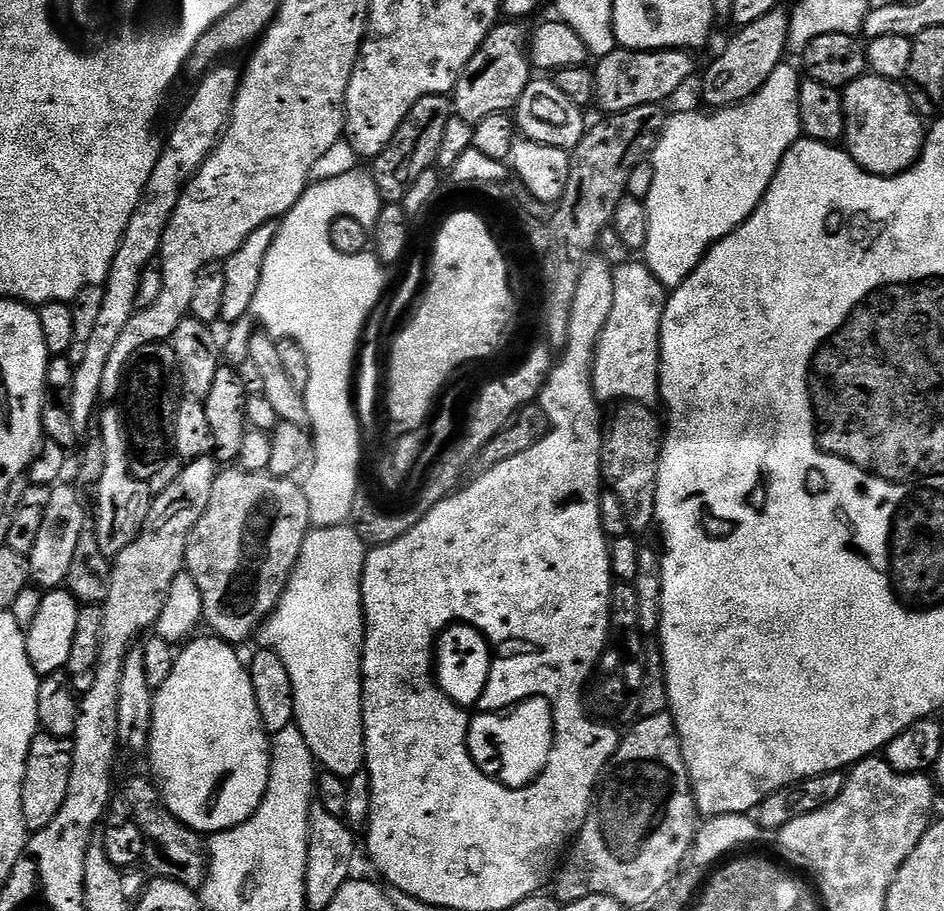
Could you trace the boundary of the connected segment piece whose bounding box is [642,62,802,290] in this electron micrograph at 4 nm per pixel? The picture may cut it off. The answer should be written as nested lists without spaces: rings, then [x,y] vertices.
[[[788,62],[781,63],[749,100],[709,112],[680,112],[665,119],[660,140],[650,157],[650,194],[642,201],[648,221],[642,260],[663,289],[677,288],[713,244],[726,238],[735,228],[742,226],[746,218],[750,218],[766,194],[776,167],[792,145],[801,139],[798,90],[802,76],[797,72]]]

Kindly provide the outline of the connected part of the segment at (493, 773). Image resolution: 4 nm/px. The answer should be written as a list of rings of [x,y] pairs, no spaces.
[[[532,700],[518,708],[518,712],[508,718],[480,718],[472,722],[463,731],[462,750],[466,761],[483,780],[498,788],[518,788],[526,780],[538,780],[538,774],[552,760],[552,752],[556,752],[556,718],[552,718],[552,710],[542,700]]]

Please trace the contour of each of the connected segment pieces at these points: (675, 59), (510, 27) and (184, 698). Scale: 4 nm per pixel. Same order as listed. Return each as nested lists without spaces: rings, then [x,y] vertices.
[[[617,47],[615,52],[608,56],[599,57],[595,61],[596,68],[592,72],[593,97],[595,107],[600,107],[604,114],[615,114],[634,110],[638,106],[647,104],[663,105],[688,79],[692,76],[696,64],[692,61],[693,53],[678,48],[665,48],[659,52],[635,52],[629,48]]]
[[[520,22],[497,23],[462,70],[456,87],[450,93],[450,103],[453,113],[461,116],[467,124],[474,126],[490,114],[511,113],[515,109],[518,98],[522,98],[522,90],[526,90],[530,79],[524,26]]]
[[[211,634],[205,636],[205,640],[189,639],[176,652],[176,661],[170,670],[170,676],[166,678],[166,682],[162,682],[160,688],[155,689],[152,698],[152,729],[148,734],[146,757],[148,756],[148,764],[152,767],[153,774],[151,773],[151,775],[160,789],[160,798],[164,801],[164,805],[172,811],[172,817],[196,832],[211,834],[230,830],[234,826],[246,822],[255,814],[262,802],[262,798],[266,794],[272,753],[270,751],[269,733],[264,731],[262,718],[258,714],[258,702],[254,702],[254,686],[250,682],[250,674],[245,661],[240,661],[240,656],[236,653],[239,651],[229,644],[227,640],[219,639]]]

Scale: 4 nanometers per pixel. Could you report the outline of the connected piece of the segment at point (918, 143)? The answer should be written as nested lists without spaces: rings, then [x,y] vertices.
[[[865,74],[859,76],[854,82],[850,82],[842,89],[842,103],[844,106],[844,134],[842,137],[843,147],[848,153],[849,159],[853,161],[863,172],[871,176],[896,176],[911,168],[920,156],[924,148],[924,137],[926,135],[925,125],[921,117],[912,106],[911,99],[899,92],[893,81]]]

